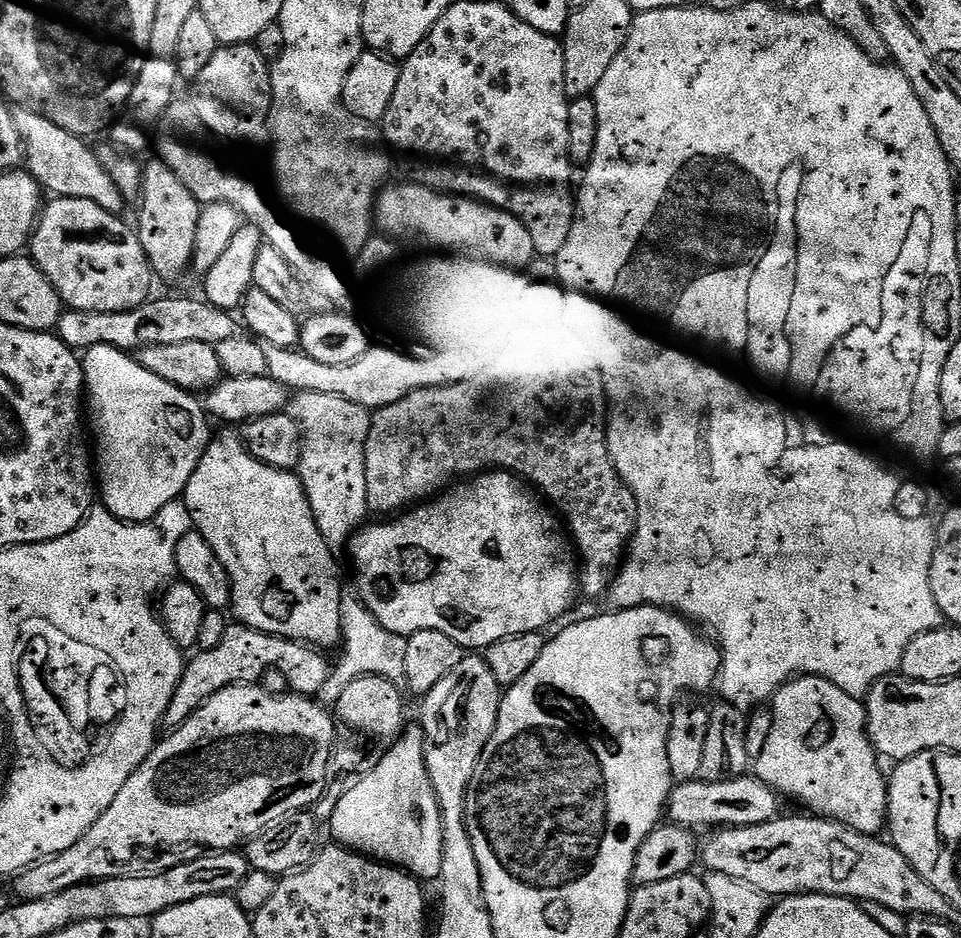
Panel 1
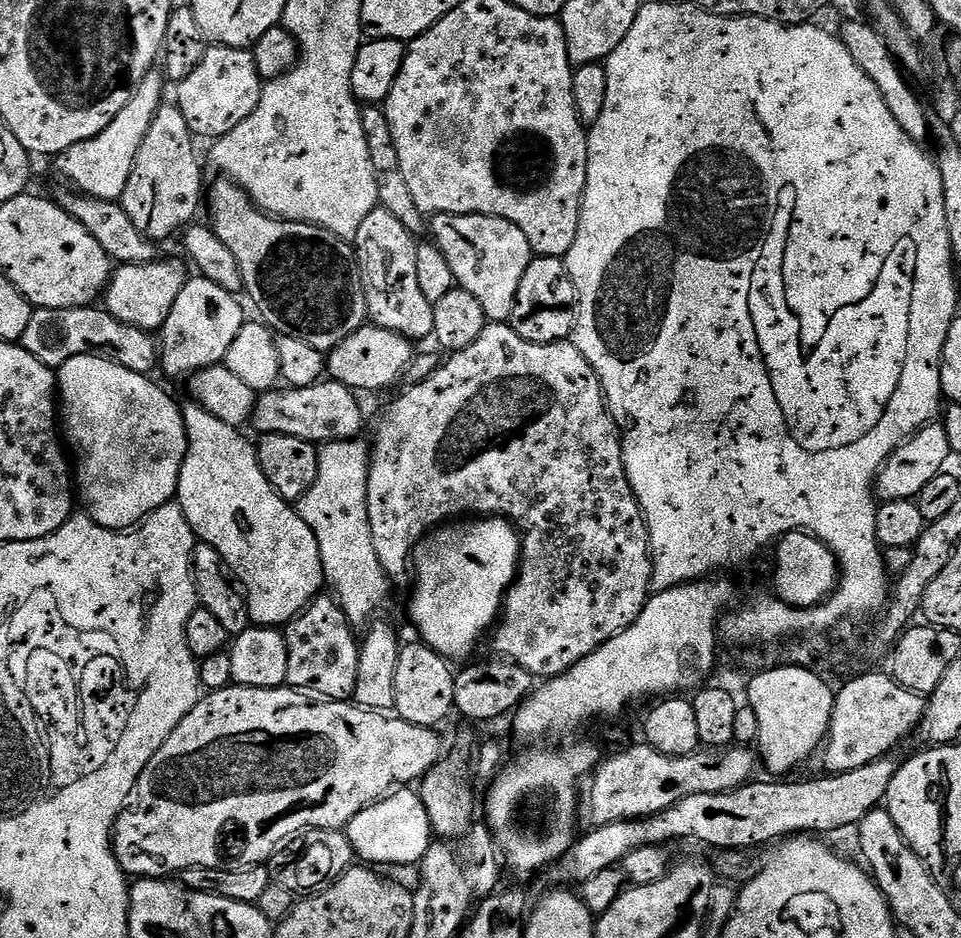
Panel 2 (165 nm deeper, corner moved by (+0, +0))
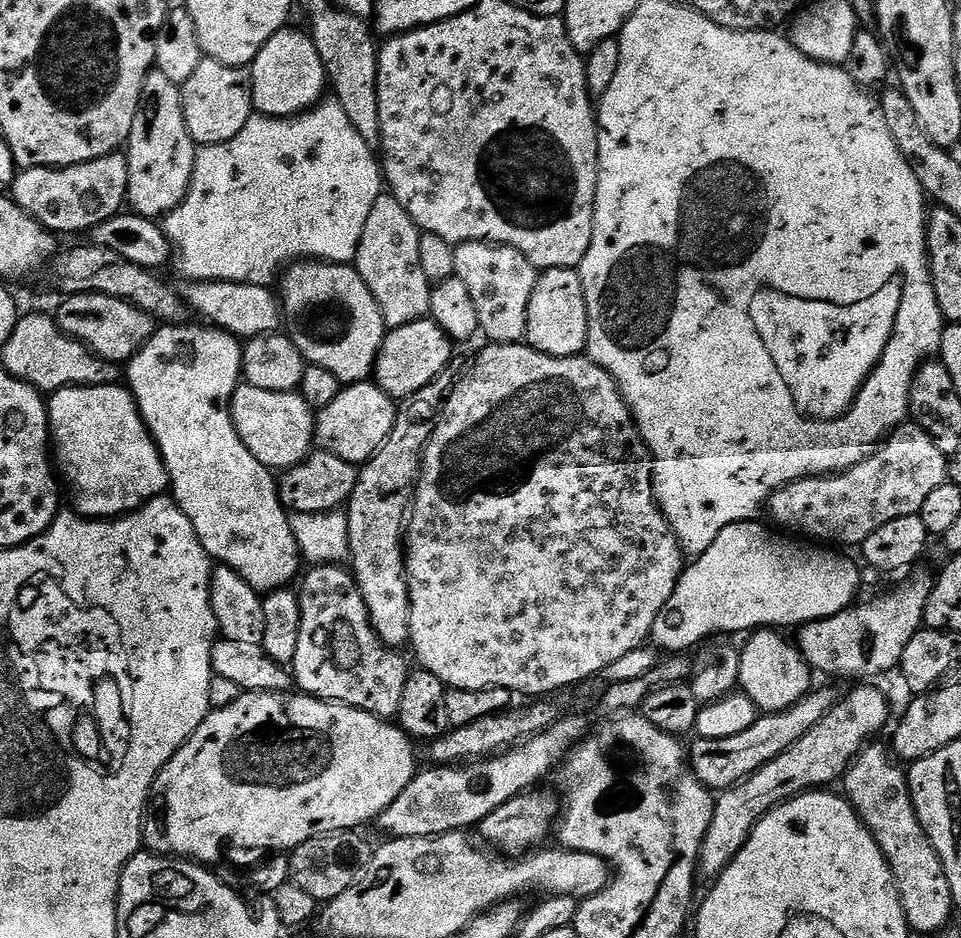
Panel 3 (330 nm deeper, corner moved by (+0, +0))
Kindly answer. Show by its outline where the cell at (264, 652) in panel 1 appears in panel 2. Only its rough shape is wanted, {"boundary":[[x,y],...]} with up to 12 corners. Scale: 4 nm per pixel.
{"boundary":[[321,594],[283,629],[287,687],[356,695],[354,625]]}

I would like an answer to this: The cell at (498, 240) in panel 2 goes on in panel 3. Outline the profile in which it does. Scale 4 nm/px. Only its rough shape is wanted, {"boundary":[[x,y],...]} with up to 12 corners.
{"boundary":[[455,245],[480,332],[493,344],[528,335],[538,270],[518,250]]}

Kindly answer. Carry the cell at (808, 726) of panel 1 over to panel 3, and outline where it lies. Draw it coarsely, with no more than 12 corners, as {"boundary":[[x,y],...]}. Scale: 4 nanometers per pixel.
{"boundary":[[776,630],[739,649],[739,691],[764,714],[814,688],[804,655]]}

